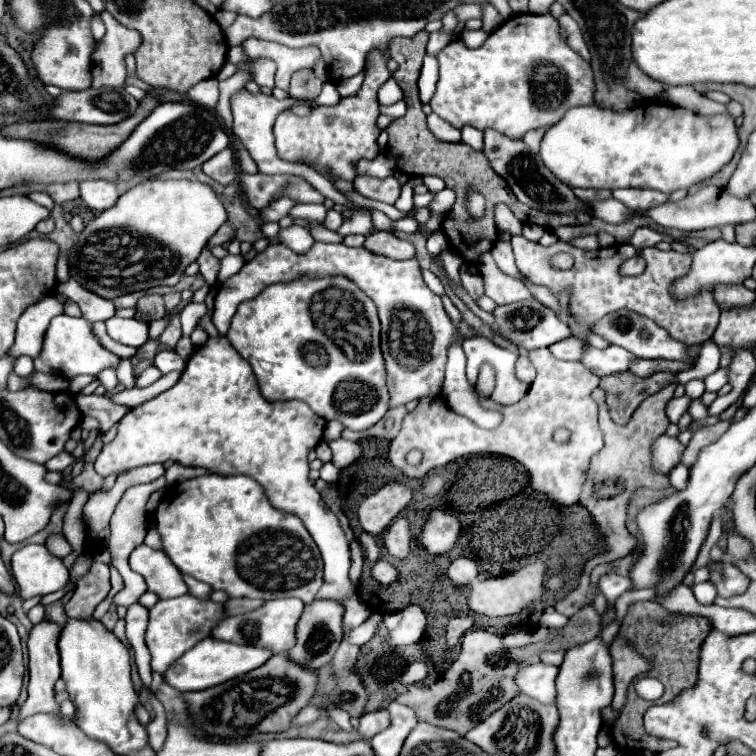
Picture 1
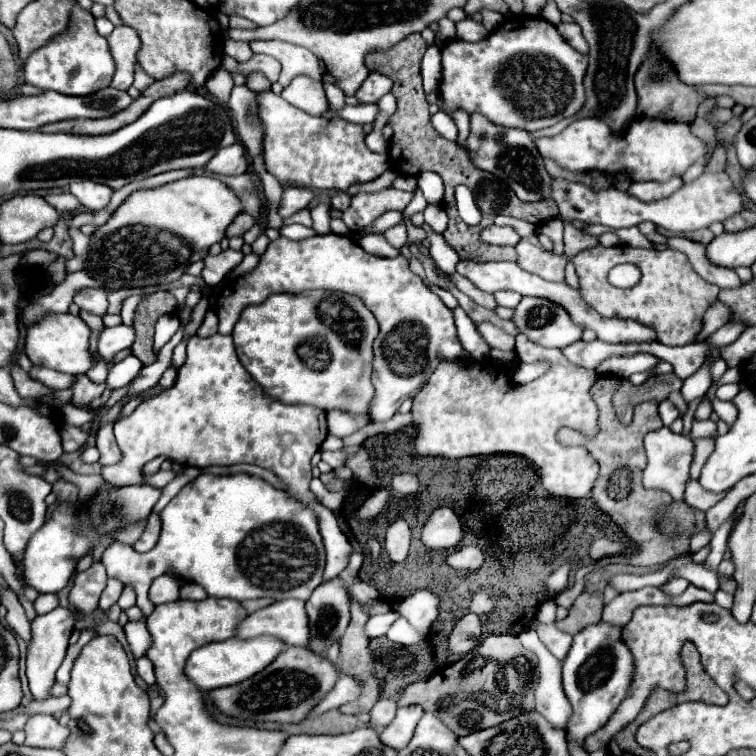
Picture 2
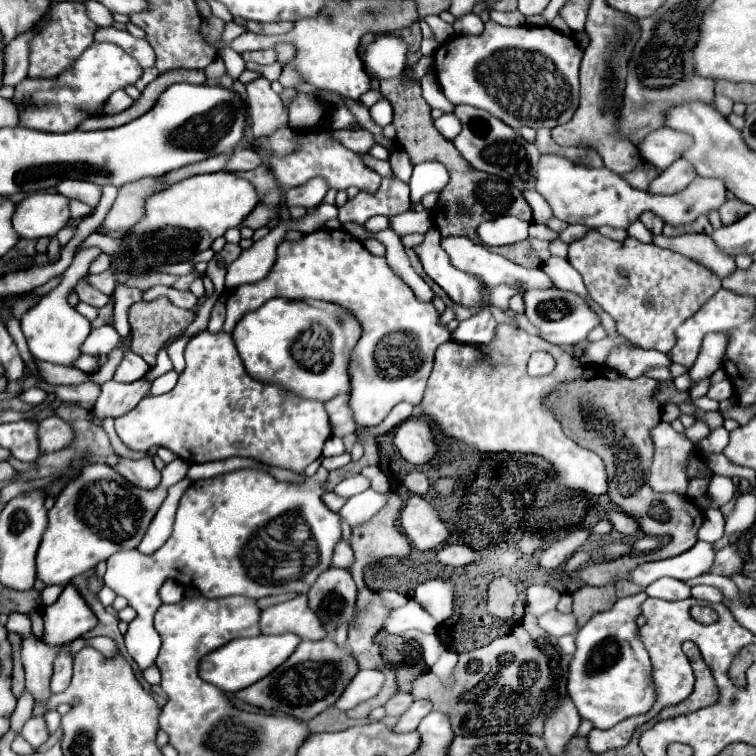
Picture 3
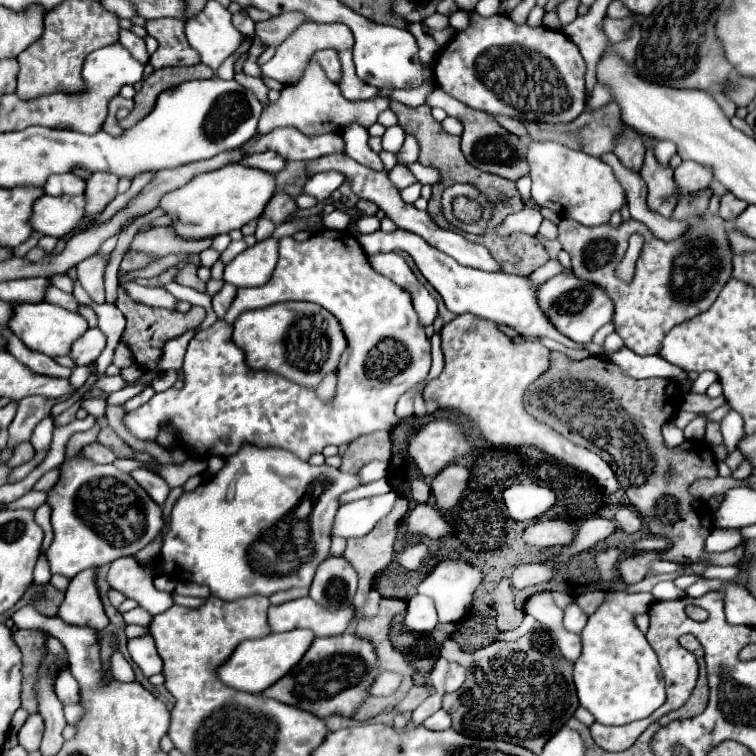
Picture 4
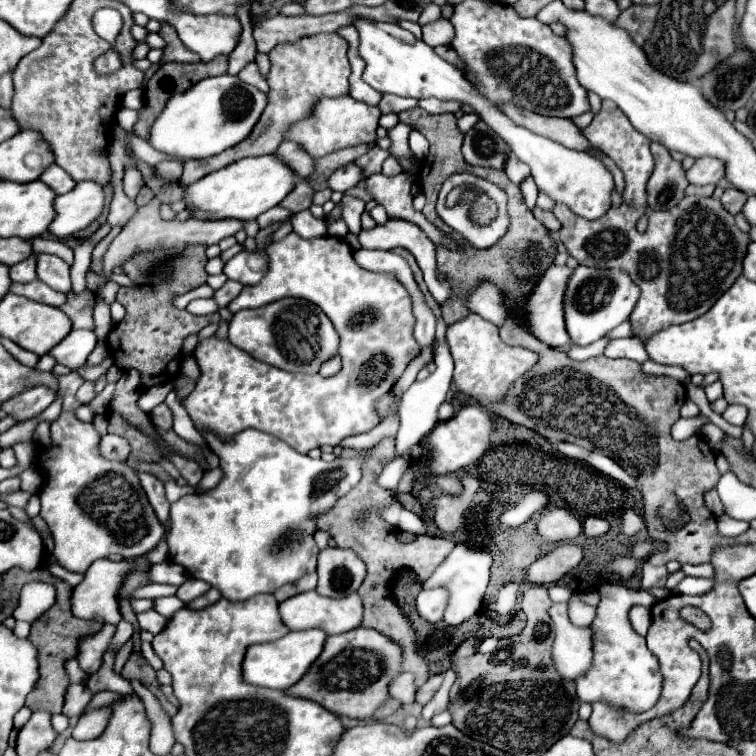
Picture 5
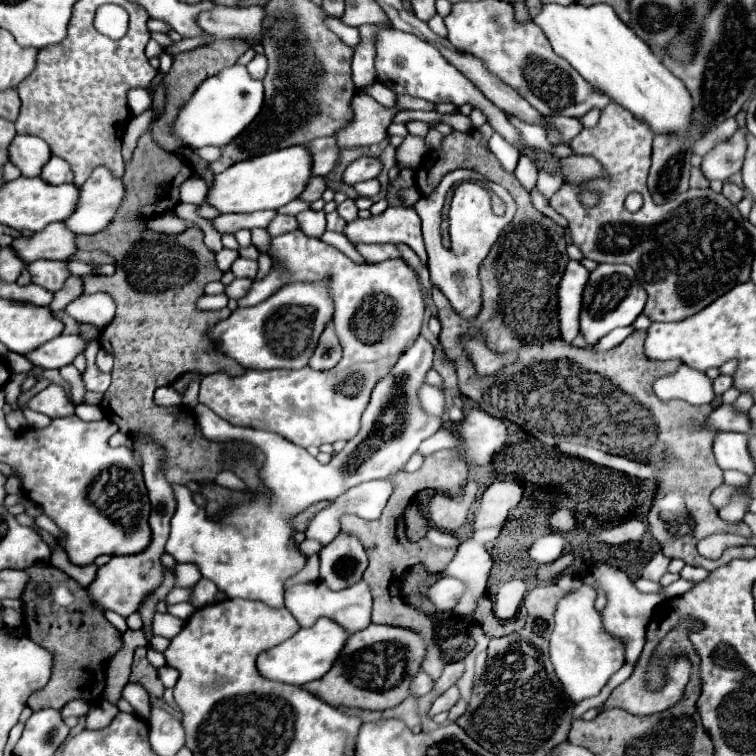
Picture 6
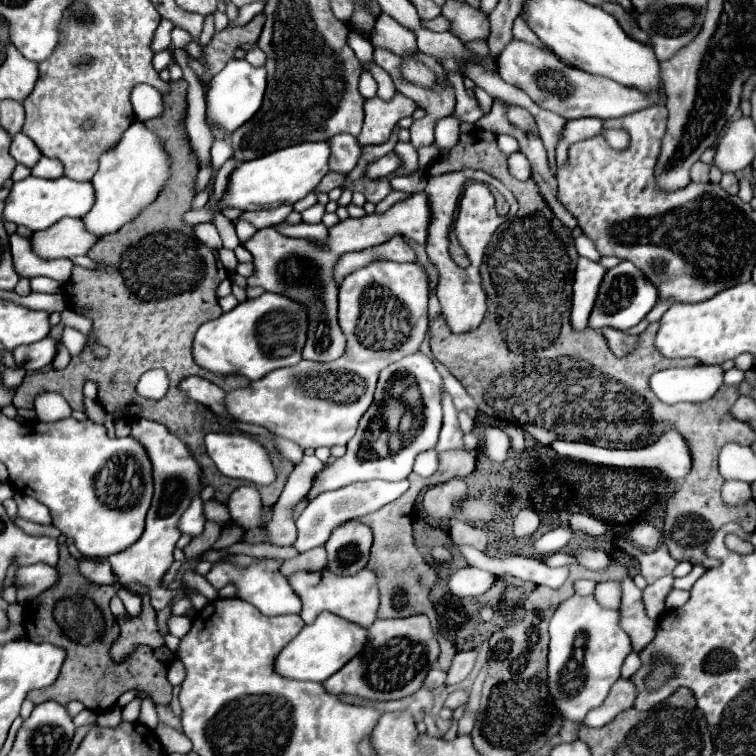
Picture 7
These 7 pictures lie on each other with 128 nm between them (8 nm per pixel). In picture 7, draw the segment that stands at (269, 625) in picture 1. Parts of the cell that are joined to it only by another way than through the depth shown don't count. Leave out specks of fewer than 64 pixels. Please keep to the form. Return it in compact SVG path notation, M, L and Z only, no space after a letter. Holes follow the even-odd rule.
M322 568L316 572L294 572L292 576L288 576L288 582L302 600L300 616L306 624L312 624L316 616L324 610L338 614L346 620L352 620L364 628L370 628L372 622L376 620L376 612L380 604L378 586L376 586L376 574L368 568L362 568L354 576L340 576L340 574L330 572L328 568Z

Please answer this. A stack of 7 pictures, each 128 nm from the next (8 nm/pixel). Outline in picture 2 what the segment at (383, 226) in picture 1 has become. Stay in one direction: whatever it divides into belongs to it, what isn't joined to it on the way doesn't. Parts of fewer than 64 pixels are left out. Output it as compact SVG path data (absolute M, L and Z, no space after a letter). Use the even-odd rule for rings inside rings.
M416 188L414 190L414 196L412 196L412 202L406 206L406 210L404 210L404 218L408 218L408 216L412 216L414 212L420 212L420 210L424 210L428 206L428 202L424 200L424 196L422 196L422 190L420 188ZM404 220L398 224L398 226L394 226L394 228L390 228L390 230L386 230L384 232L384 238L388 240L388 244L392 244L394 248L402 248L406 242L408 242L408 236L406 236L406 224L404 224Z

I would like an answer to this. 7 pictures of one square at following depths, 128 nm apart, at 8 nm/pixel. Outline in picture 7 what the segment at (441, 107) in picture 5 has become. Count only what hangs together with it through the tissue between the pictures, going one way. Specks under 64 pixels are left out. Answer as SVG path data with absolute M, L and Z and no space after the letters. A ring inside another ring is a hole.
M396 94L388 102L382 100L382 98L366 100L366 104L364 104L364 112L366 112L364 128L358 136L360 144L362 146L384 144L390 138L398 120L402 120L406 116L412 116L412 112L416 108L418 106L416 106L414 100L408 100L406 96L400 96L400 94Z

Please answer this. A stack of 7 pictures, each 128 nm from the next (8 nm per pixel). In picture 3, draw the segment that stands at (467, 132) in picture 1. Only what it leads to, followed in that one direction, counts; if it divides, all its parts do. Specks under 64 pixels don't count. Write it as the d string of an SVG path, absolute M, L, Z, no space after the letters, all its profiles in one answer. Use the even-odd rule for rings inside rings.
M426 74L420 82L420 88L422 88L422 98L432 106L432 108L440 108L444 112L452 112L454 104L450 104L444 94L440 92L440 86L436 84L436 78L432 74Z

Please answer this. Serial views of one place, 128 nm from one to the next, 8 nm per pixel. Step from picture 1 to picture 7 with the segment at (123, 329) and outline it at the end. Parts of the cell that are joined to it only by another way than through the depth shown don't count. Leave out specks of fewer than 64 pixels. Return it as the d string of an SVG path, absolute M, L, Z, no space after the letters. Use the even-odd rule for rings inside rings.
M48 336L40 342L14 348L12 356L14 356L18 368L24 368L28 372L36 372L36 370L44 370L52 364L54 354L56 354L56 346L58 346L58 342Z

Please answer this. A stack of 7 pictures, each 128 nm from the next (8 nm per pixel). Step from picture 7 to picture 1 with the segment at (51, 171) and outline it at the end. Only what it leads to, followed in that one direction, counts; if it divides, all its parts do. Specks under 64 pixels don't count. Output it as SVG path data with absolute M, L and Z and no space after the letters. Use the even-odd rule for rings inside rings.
M86 180L80 182L80 198L84 200L84 204L90 210L106 210L112 204L116 204L118 200L118 190L114 182L106 182L106 180Z

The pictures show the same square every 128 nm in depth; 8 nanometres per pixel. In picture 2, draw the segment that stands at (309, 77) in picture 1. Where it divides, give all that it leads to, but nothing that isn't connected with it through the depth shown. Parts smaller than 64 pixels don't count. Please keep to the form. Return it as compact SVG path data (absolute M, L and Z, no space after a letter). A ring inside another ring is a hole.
M298 76L286 86L280 94L288 104L300 108L310 116L324 116L328 112L328 100L322 88L322 82L308 80L306 76Z

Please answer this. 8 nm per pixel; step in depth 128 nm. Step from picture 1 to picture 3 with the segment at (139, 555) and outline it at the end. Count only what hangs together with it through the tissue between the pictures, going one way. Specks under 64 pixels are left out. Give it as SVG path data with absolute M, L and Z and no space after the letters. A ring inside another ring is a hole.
M184 478L180 480L178 484L170 486L168 488L168 498L164 500L162 508L158 510L158 514L154 516L148 532L144 534L144 542L140 542L140 548L138 552L144 552L144 554L152 554L156 552L172 534L172 524L174 524L174 512L178 508L178 502L182 498L182 494L186 492L186 488L192 484L190 478Z

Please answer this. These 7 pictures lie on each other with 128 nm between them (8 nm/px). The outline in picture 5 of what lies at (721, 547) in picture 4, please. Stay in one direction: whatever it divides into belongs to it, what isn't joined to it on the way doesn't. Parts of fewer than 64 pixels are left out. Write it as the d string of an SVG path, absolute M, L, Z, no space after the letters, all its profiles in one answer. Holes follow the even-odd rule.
M726 514L718 516L718 528L722 536L738 536L742 532L746 532L750 528L748 522L740 522L740 520L732 520Z

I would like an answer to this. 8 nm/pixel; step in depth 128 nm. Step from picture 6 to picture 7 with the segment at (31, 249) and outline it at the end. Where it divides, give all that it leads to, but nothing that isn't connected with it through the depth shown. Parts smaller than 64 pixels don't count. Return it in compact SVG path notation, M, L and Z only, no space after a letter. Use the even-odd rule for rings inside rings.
M62 218L54 226L34 232L32 246L42 258L72 258L86 254L100 236L86 230L82 218Z

